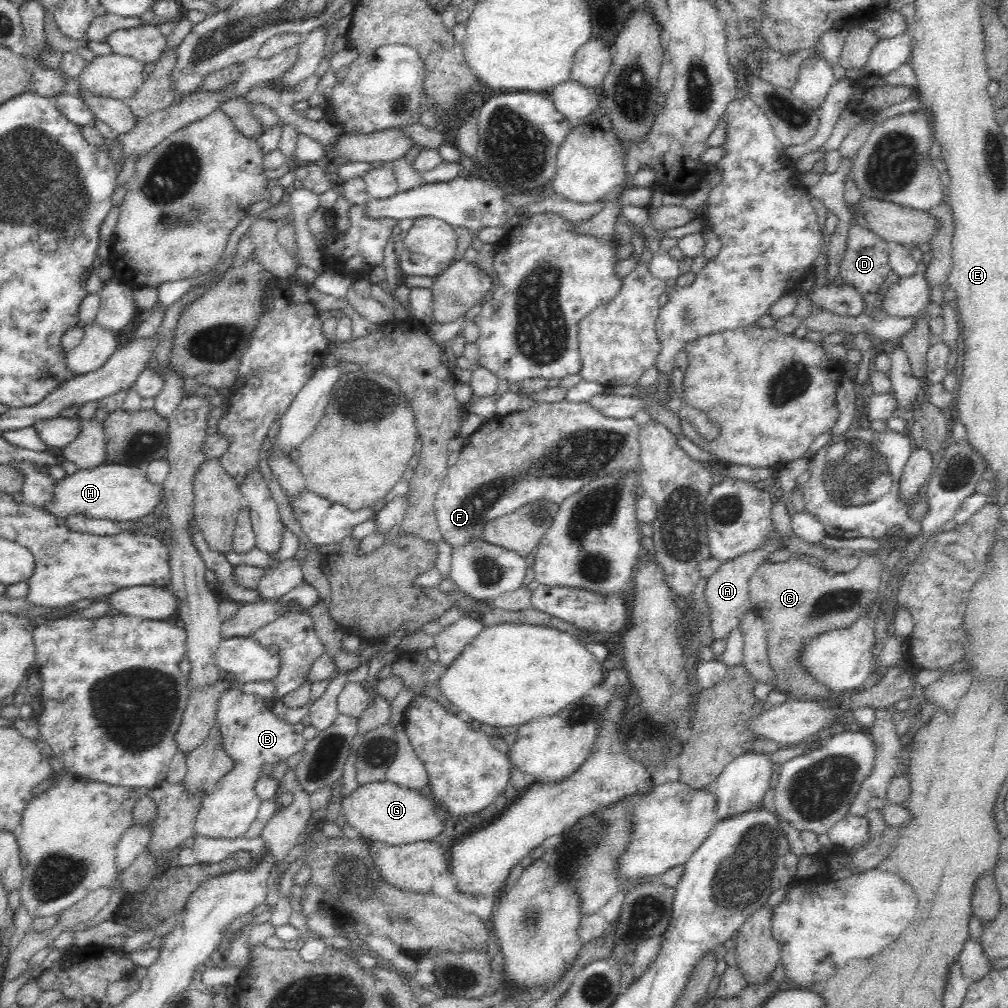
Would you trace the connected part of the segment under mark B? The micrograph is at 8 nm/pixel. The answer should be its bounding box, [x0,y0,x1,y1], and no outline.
[194,684,306,839]

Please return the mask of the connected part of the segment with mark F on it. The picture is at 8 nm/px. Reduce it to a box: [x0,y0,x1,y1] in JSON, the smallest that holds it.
[435,402,642,548]

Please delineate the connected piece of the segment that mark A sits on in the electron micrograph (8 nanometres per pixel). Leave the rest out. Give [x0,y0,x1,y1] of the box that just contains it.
[705,533,784,642]

